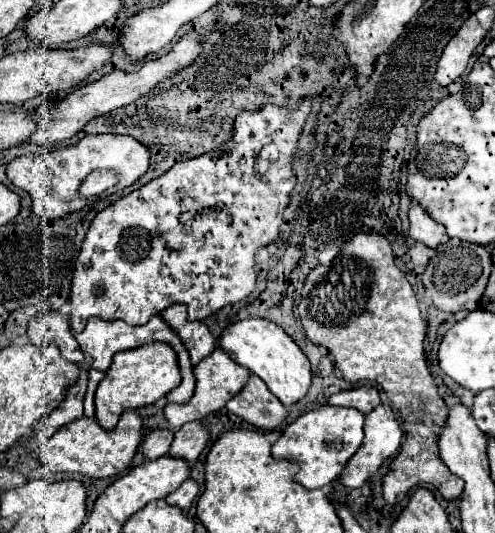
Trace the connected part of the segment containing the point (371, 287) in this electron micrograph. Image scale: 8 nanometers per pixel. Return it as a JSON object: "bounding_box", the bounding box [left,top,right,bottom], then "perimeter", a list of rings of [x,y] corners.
{"bounding_box":[297,233,463,503],"perimeter":[[[357,233],[357,235],[353,235],[351,241],[345,243],[345,245],[341,247],[341,253],[339,253],[329,265],[317,265],[317,267],[307,275],[305,287],[301,289],[301,299],[299,299],[299,303],[297,303],[297,313],[299,313],[299,317],[301,317],[301,323],[303,323],[303,329],[305,329],[307,337],[309,337],[309,341],[315,343],[315,345],[325,347],[325,349],[333,355],[335,367],[341,371],[343,379],[345,379],[347,383],[351,383],[351,385],[363,383],[363,381],[369,381],[369,383],[375,381],[375,383],[381,387],[381,391],[385,391],[385,395],[389,397],[391,405],[395,407],[395,411],[399,413],[399,417],[401,417],[401,421],[403,421],[405,439],[403,439],[403,445],[401,445],[399,455],[397,455],[397,457],[391,461],[391,465],[389,465],[389,473],[383,477],[383,499],[385,499],[387,503],[397,503],[397,497],[399,497],[399,495],[405,495],[409,489],[413,489],[413,487],[421,485],[421,483],[431,483],[435,489],[439,489],[439,493],[441,493],[445,499],[457,499],[457,497],[461,495],[461,491],[463,491],[463,481],[461,481],[459,477],[455,477],[455,475],[447,469],[447,465],[439,459],[439,455],[437,455],[437,441],[435,441],[435,439],[439,437],[439,433],[441,433],[441,429],[443,429],[443,425],[445,425],[445,421],[447,421],[447,405],[445,405],[443,397],[439,395],[439,389],[437,389],[437,385],[435,385],[435,381],[433,381],[433,377],[431,377],[431,373],[429,373],[429,369],[427,369],[427,361],[425,361],[425,331],[427,331],[427,323],[425,323],[425,319],[421,317],[421,311],[419,311],[419,305],[417,305],[415,291],[413,291],[411,283],[407,281],[405,273],[397,269],[397,265],[395,265],[395,261],[393,261],[393,251],[391,251],[389,241],[387,241],[383,235],[379,235],[379,233]]]}

